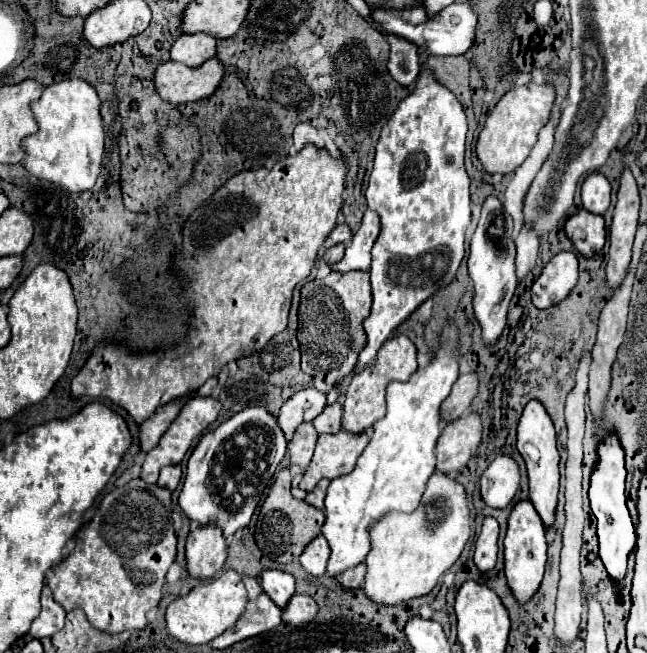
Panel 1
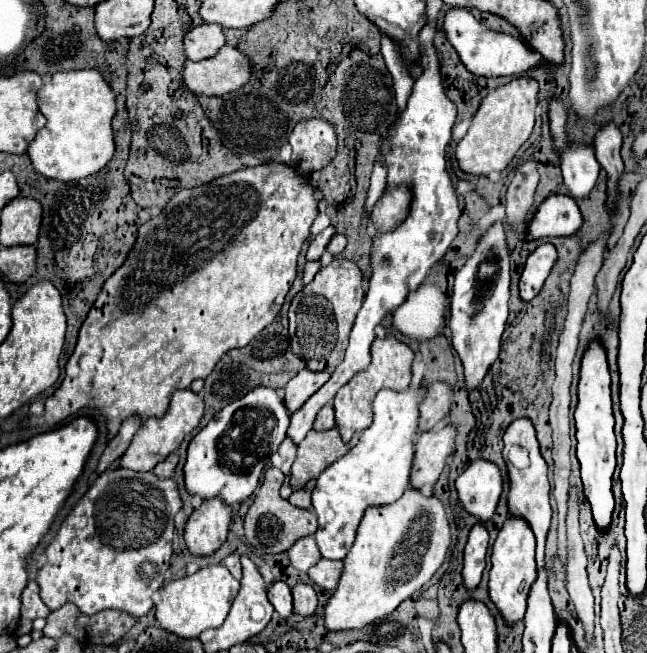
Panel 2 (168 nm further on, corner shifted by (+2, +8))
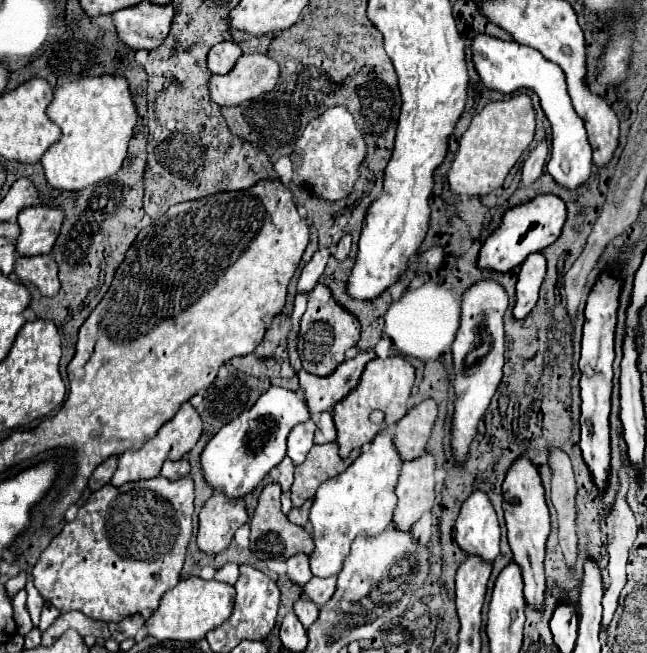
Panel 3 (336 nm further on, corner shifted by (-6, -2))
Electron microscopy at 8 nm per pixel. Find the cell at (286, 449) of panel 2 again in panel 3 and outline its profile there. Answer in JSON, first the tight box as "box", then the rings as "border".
{"box":[277,458,295,492],"border":[[[285,458],[283,462],[279,462],[277,470],[279,470],[279,478],[277,478],[277,482],[279,482],[281,490],[287,492],[287,490],[291,488],[291,484],[293,484],[293,470],[295,470],[295,466],[293,466],[293,462],[291,462],[289,458]]]}

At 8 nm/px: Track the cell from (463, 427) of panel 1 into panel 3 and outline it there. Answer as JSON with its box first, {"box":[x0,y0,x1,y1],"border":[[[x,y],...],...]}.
{"box":[393,454,435,530],"border":[[[423,454],[417,460],[403,462],[399,480],[395,484],[397,506],[393,516],[393,526],[409,530],[425,512],[431,510],[435,500],[435,458]]]}

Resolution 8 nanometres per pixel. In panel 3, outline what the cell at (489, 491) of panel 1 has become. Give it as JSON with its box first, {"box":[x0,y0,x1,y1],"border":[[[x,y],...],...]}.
{"box":[455,492,499,562],"border":[[[473,492],[455,520],[455,542],[467,556],[493,562],[499,554],[499,522],[485,492]]]}

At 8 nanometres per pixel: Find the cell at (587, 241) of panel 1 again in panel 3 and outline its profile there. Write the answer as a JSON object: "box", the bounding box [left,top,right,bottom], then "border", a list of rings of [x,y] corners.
{"box":[477,194,567,272],"border":[[[541,194],[535,196],[533,200],[509,208],[501,224],[485,238],[481,244],[479,256],[477,256],[477,268],[481,270],[493,270],[493,272],[509,272],[515,266],[519,266],[531,252],[541,252],[549,244],[553,244],[559,238],[559,232],[565,224],[567,210],[565,202],[559,196],[549,196]]]}

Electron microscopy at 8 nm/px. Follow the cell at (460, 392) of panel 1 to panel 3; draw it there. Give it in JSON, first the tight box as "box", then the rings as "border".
{"box":[393,400,437,462],"border":[[[425,400],[411,408],[407,416],[403,416],[393,432],[395,450],[401,456],[401,462],[415,460],[425,454],[425,444],[431,436],[433,422],[437,418],[437,404],[433,400]]]}

